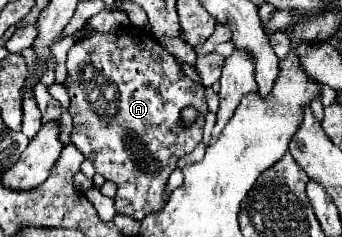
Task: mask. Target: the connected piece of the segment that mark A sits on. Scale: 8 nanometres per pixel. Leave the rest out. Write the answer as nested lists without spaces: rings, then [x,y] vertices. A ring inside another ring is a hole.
[[[119,28],[115,32],[93,32],[87,38],[73,44],[67,54],[67,94],[71,96],[69,114],[73,116],[71,142],[81,154],[93,162],[97,174],[117,184],[115,208],[119,214],[141,221],[145,214],[161,210],[169,174],[177,168],[177,160],[189,154],[203,138],[205,114],[209,112],[205,100],[205,88],[193,82],[183,70],[179,60],[169,54],[159,40],[155,40],[149,28]],[[185,106],[195,106],[199,118],[193,126],[181,128],[179,114]]]

